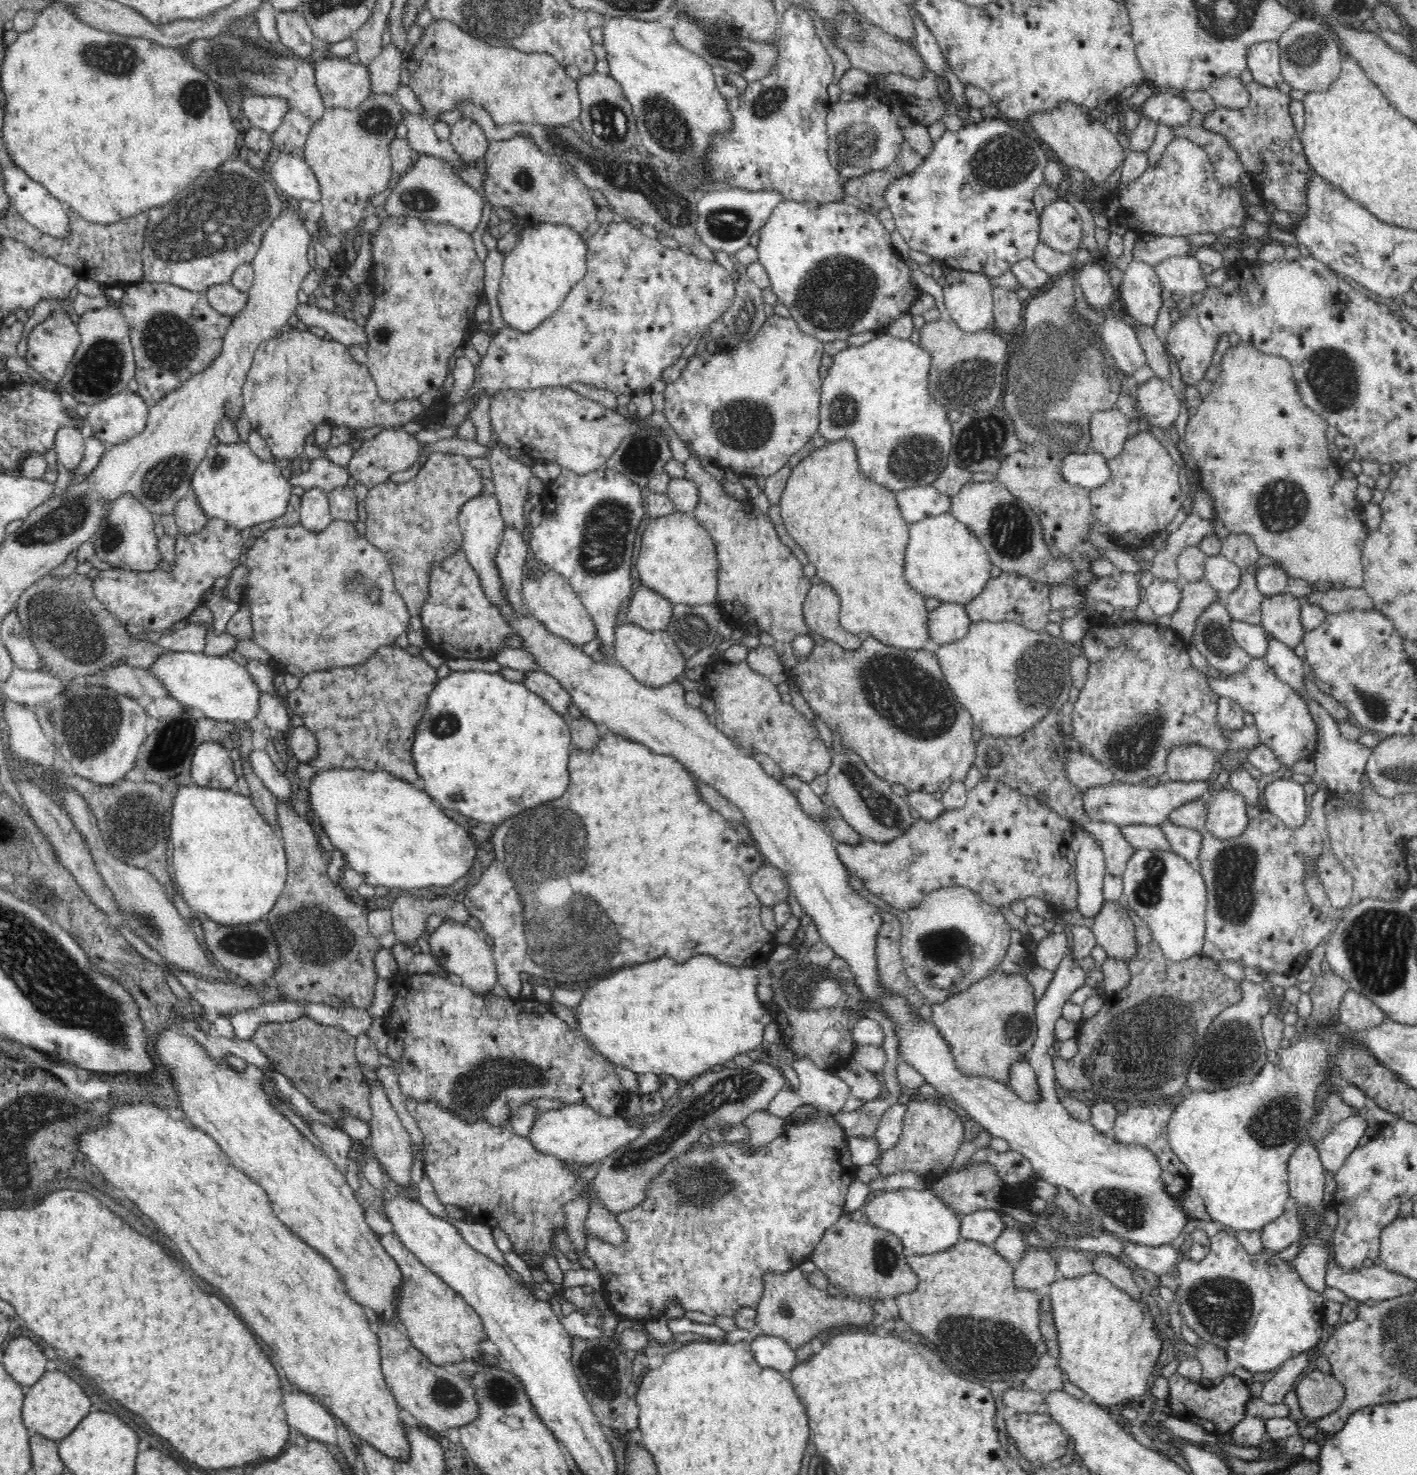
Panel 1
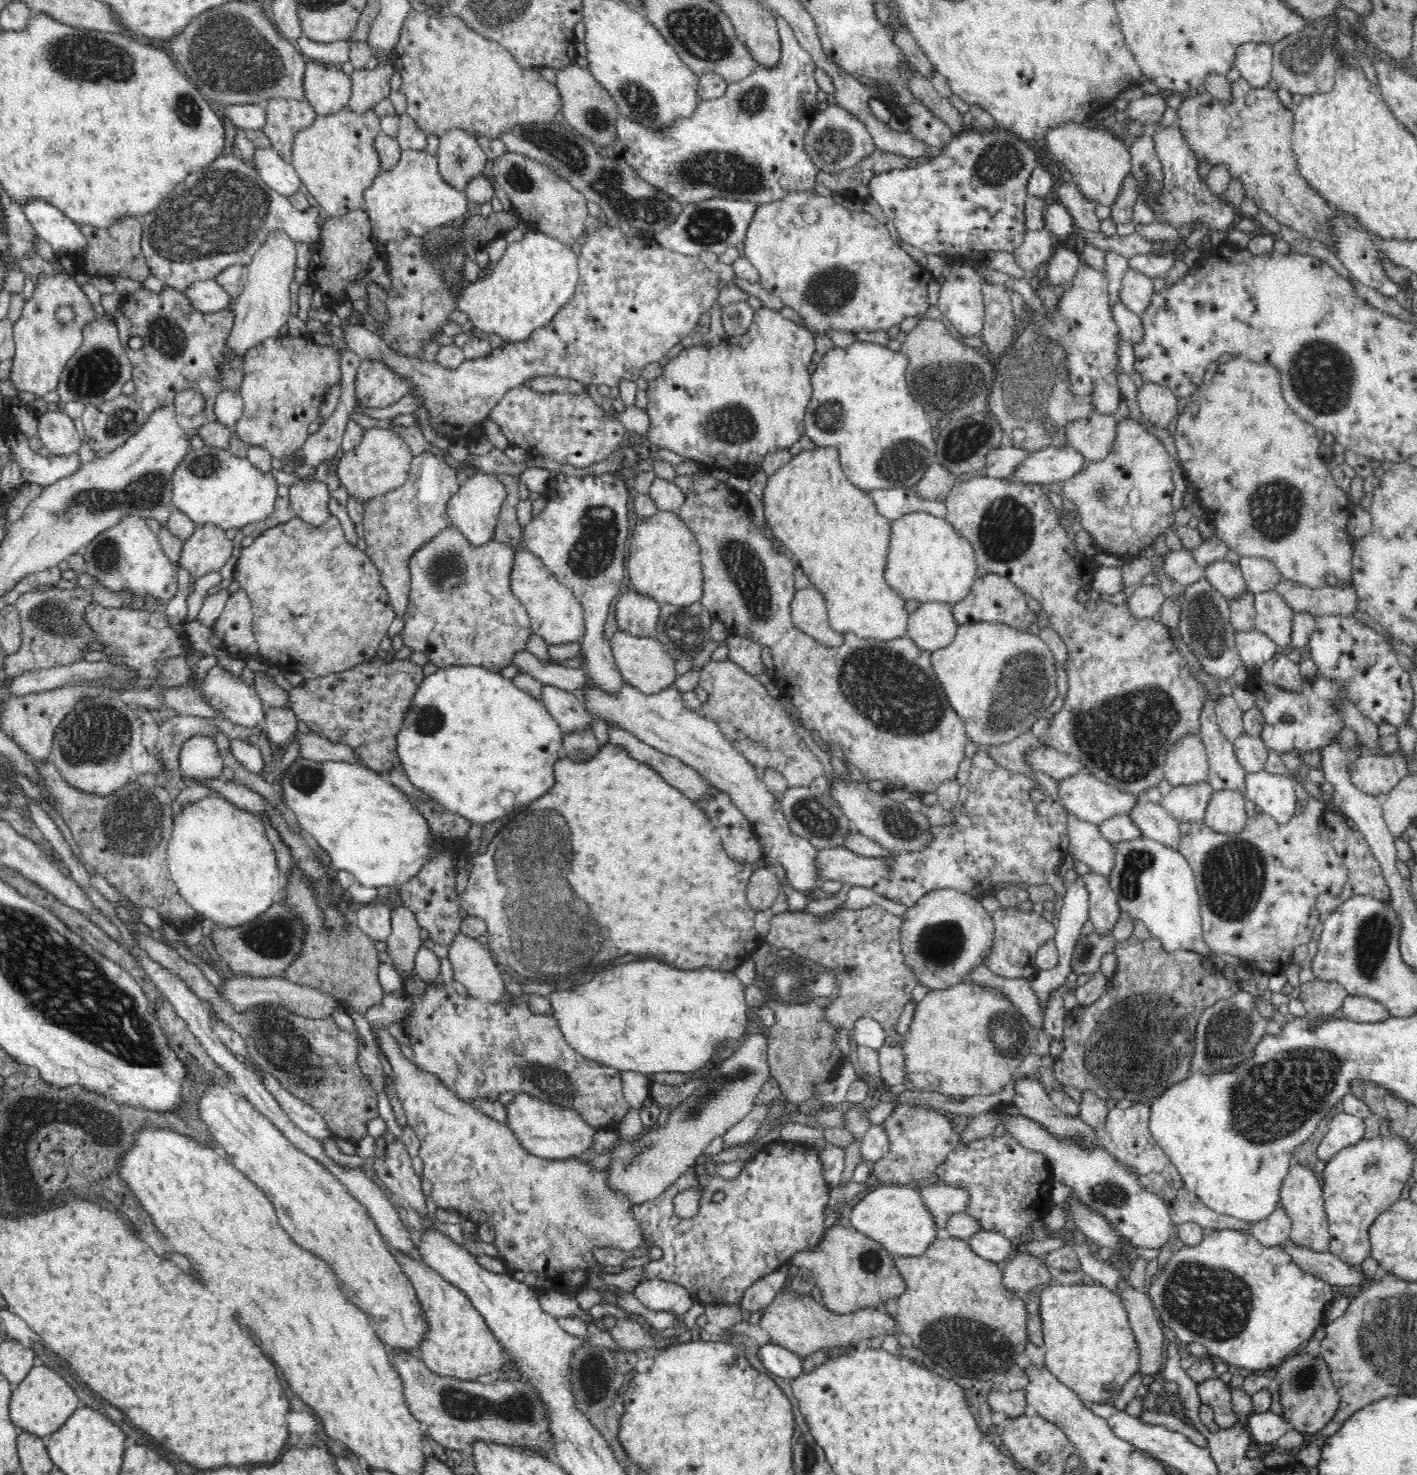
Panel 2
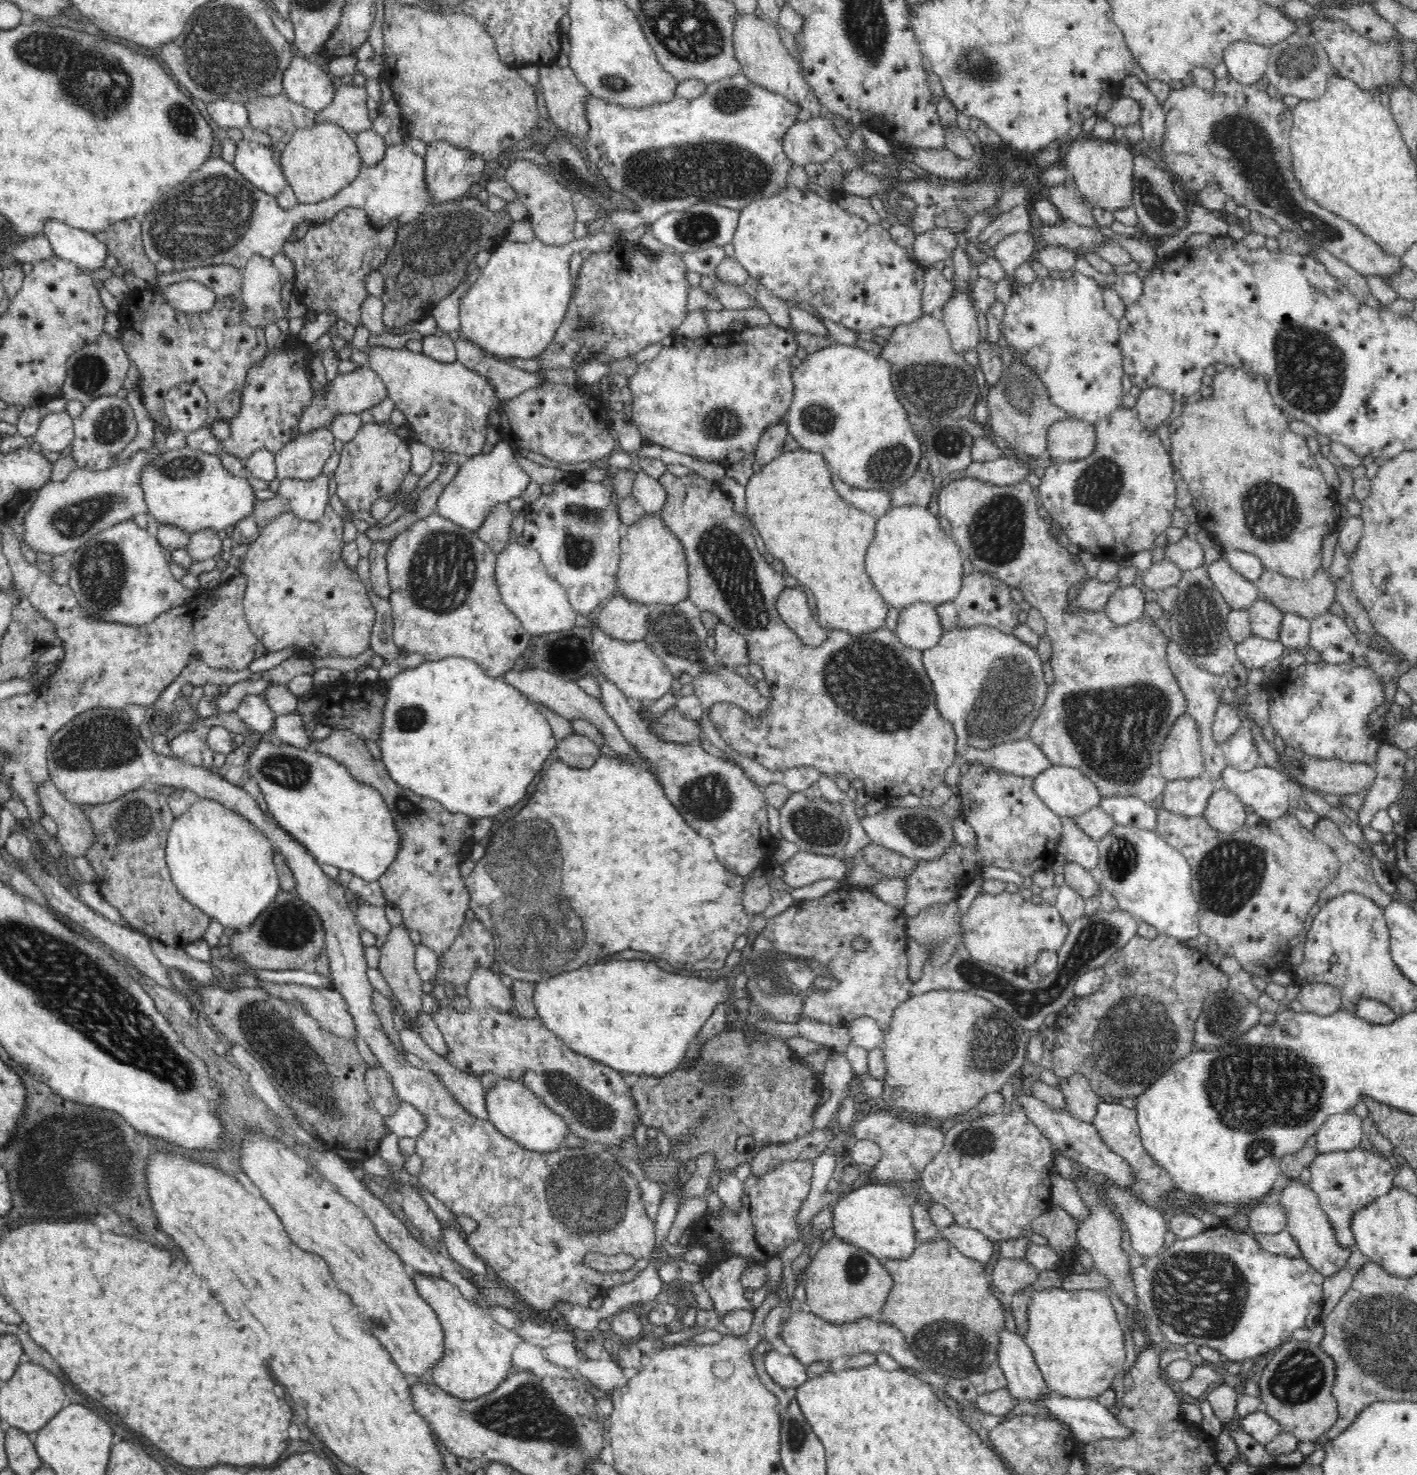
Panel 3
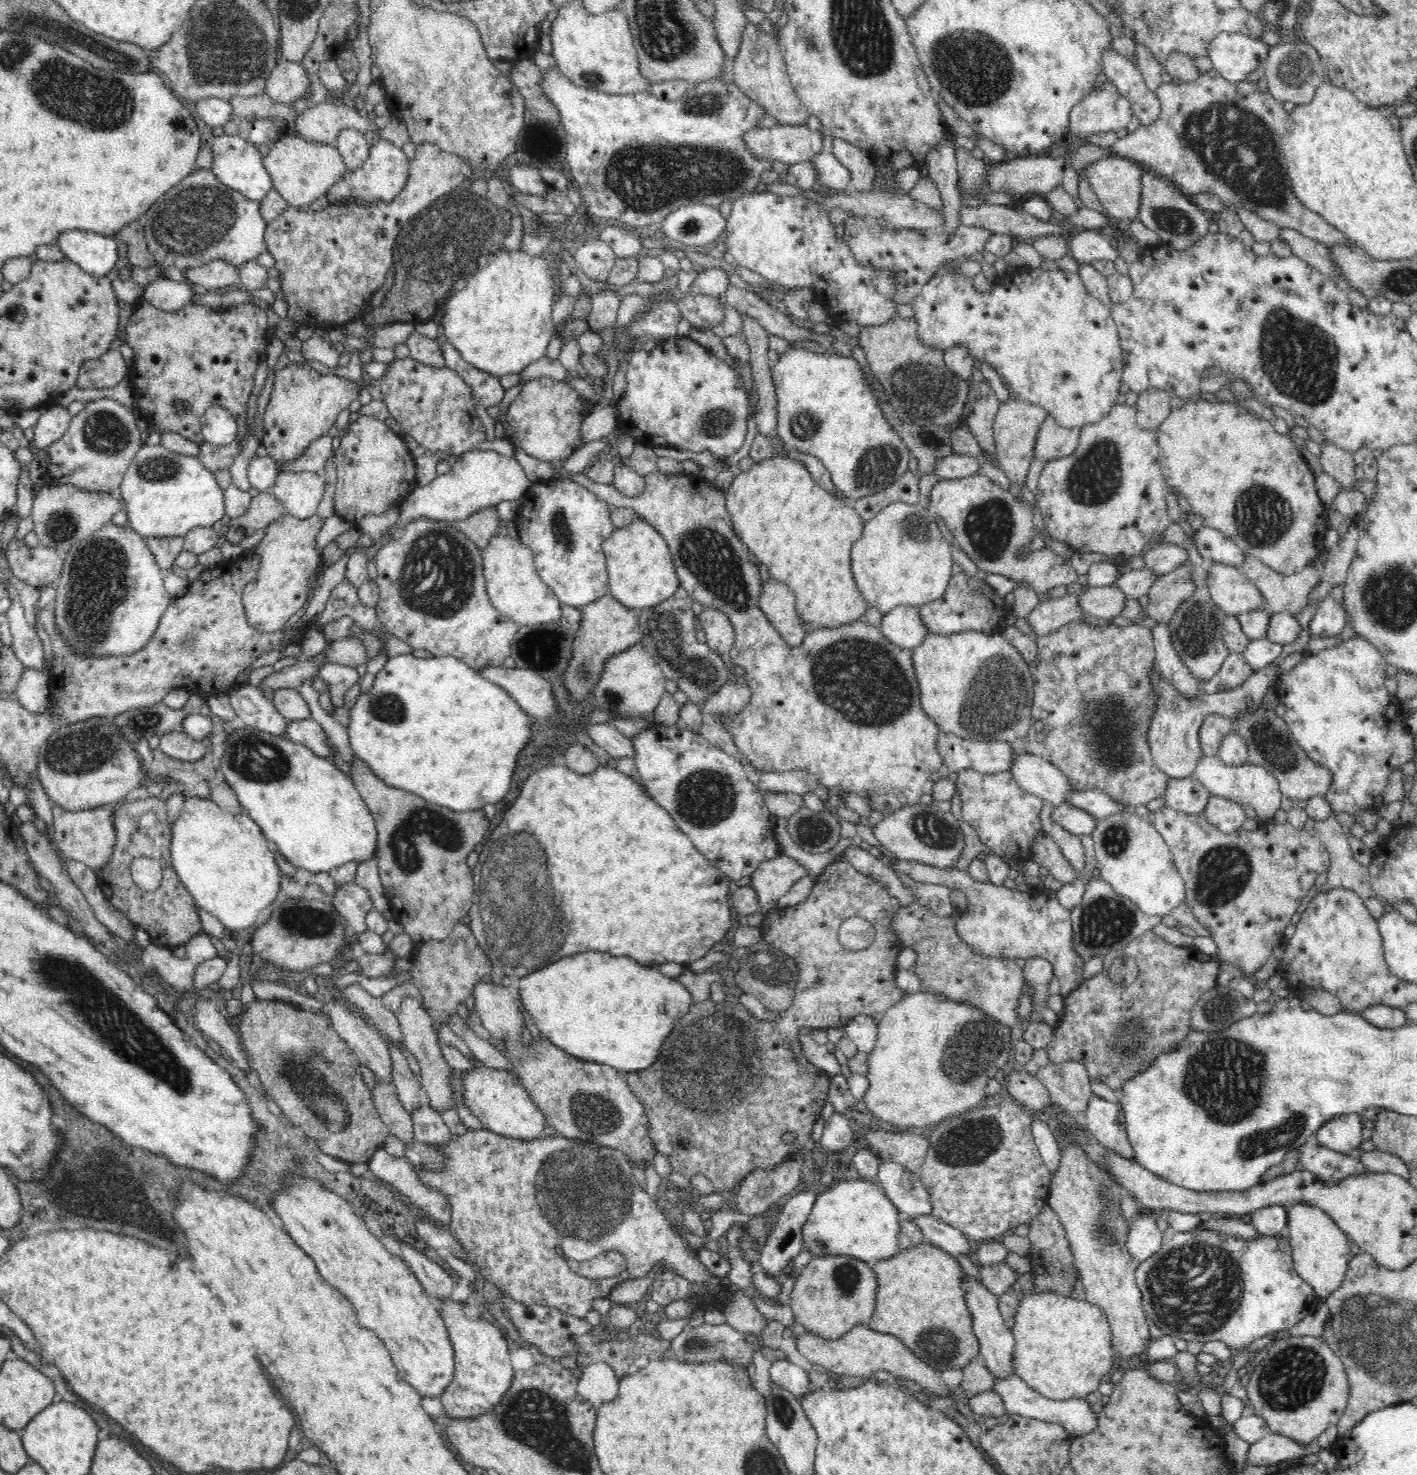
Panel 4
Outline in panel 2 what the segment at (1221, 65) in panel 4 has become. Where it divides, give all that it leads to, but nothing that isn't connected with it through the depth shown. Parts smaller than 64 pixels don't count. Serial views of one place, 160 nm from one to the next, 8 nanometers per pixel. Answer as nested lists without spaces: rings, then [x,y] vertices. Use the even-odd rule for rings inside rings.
[[[1246,43],[1236,48],[1233,64],[1251,87],[1267,87],[1271,81],[1273,48],[1266,43]]]

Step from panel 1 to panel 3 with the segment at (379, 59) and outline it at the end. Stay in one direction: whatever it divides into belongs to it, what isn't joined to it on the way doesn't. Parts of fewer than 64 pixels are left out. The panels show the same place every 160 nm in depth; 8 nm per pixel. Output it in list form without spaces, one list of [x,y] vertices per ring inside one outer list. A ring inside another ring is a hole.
[[[353,83],[338,86],[334,100],[324,110],[316,113],[315,124],[334,123],[351,134],[371,129],[372,122],[366,107],[368,97],[366,88],[362,86]]]

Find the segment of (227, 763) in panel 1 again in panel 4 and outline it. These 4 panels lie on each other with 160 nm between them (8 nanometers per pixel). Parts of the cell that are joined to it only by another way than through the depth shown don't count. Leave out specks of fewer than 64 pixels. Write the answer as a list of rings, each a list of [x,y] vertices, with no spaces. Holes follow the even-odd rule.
[[[172,730],[162,735],[157,748],[172,758],[190,763],[204,758],[206,754],[206,747],[202,741],[196,740],[184,730],[181,732]]]

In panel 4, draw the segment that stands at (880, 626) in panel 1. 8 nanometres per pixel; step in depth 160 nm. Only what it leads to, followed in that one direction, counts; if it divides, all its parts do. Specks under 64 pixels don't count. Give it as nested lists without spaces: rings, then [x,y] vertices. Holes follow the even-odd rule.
[[[770,458],[754,464],[746,472],[734,477],[732,485],[724,492],[724,506],[729,514],[733,534],[742,538],[750,552],[764,564],[770,578],[786,583],[792,589],[795,603],[793,610],[805,625],[819,624],[834,628],[854,620],[863,620],[869,606],[857,592],[849,572],[848,548],[860,536],[864,523],[851,503],[837,499],[820,487],[806,469],[806,465],[792,458]]]

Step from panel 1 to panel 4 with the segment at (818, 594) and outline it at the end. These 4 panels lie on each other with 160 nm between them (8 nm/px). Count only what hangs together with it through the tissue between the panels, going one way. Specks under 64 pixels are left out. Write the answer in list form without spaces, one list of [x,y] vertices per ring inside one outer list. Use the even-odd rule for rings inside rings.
[[[772,578],[766,580],[757,602],[760,603],[765,618],[786,643],[793,646],[804,640],[808,632],[802,619],[797,618],[796,611],[793,610],[793,592],[786,583],[776,582]]]

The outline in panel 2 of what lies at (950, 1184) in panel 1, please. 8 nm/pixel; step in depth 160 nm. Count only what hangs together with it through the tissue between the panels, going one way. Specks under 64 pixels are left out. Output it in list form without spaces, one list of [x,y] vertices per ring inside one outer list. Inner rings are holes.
[[[940,1184],[926,1186],[918,1190],[925,1210],[928,1210],[931,1218],[933,1218],[933,1226],[936,1226],[937,1238],[946,1238],[948,1219],[956,1212],[963,1212],[963,1205],[967,1201],[965,1190],[940,1186]]]

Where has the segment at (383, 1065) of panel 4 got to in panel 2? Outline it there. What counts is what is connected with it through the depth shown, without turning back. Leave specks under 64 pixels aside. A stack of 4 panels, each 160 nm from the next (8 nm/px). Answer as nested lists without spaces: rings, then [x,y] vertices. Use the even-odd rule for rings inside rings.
[[[235,976],[232,979],[224,980],[222,985],[217,987],[217,991],[221,998],[232,1004],[232,1007],[238,1013],[246,1012],[250,1006],[254,1004],[270,1003],[287,1005],[294,1014],[305,1016],[306,1019],[316,1019],[323,1021],[331,1021],[331,1014],[338,1006],[339,1001],[336,1000],[331,993],[323,992],[314,988],[301,985],[295,985],[288,979],[278,979],[274,977],[250,977]]]

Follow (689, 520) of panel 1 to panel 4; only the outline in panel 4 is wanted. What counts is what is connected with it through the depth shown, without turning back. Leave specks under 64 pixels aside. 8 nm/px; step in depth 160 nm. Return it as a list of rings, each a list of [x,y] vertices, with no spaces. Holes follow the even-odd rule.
[[[642,519],[615,529],[601,544],[605,556],[605,572],[608,574],[609,594],[635,612],[656,606],[674,596],[679,580],[673,566],[668,543],[654,527]]]

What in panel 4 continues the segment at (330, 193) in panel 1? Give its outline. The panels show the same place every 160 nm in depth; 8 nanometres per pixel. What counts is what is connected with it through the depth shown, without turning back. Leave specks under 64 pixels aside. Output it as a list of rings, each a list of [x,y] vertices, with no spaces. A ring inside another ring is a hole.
[[[296,134],[278,140],[261,162],[268,171],[272,188],[276,189],[292,207],[308,206],[320,196],[326,195],[334,184],[343,179],[347,171],[336,144],[305,142]]]

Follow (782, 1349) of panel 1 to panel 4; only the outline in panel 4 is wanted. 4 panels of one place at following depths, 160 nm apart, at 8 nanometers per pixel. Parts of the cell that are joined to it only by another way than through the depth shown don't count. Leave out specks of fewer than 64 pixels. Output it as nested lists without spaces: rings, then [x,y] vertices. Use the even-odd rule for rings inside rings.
[[[787,1358],[774,1361],[769,1373],[776,1385],[799,1399],[812,1392],[807,1372]]]

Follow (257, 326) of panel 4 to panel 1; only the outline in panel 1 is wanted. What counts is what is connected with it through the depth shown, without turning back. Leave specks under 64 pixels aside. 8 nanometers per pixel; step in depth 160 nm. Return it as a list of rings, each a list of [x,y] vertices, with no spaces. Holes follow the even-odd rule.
[[[138,281],[131,284],[125,289],[125,293],[121,301],[118,303],[118,310],[122,318],[125,319],[125,324],[129,330],[129,337],[131,345],[133,346],[133,356],[135,357],[135,380],[138,383],[137,394],[146,401],[148,406],[156,404],[159,400],[162,400],[166,395],[170,395],[172,391],[178,390],[191,378],[192,375],[198,375],[204,372],[205,368],[220,354],[221,345],[224,340],[224,336],[228,327],[232,324],[233,316],[222,315],[220,312],[210,307],[208,299],[206,299],[206,293],[204,291],[189,291],[184,288],[176,287],[168,283],[150,283],[147,281]]]

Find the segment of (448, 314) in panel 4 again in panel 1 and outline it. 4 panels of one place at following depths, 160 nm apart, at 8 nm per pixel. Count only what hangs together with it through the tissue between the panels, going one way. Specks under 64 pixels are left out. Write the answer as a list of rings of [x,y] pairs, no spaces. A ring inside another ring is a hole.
[[[556,224],[528,225],[521,231],[519,243],[516,242],[504,258],[502,278],[498,286],[498,304],[508,327],[522,333],[530,332],[558,310],[571,288],[586,274],[586,242],[588,239],[584,239],[578,231],[572,230],[572,227],[560,227]]]

